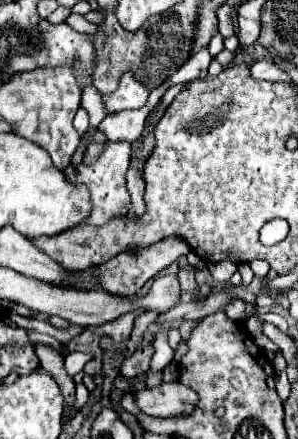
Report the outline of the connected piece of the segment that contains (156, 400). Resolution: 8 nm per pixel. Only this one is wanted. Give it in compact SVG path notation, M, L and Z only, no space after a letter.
M161 383L159 387L153 387L153 389L141 389L135 393L137 397L137 405L139 409L143 409L147 415L155 415L155 417L189 417L195 407L197 407L197 393L183 385L183 383Z

